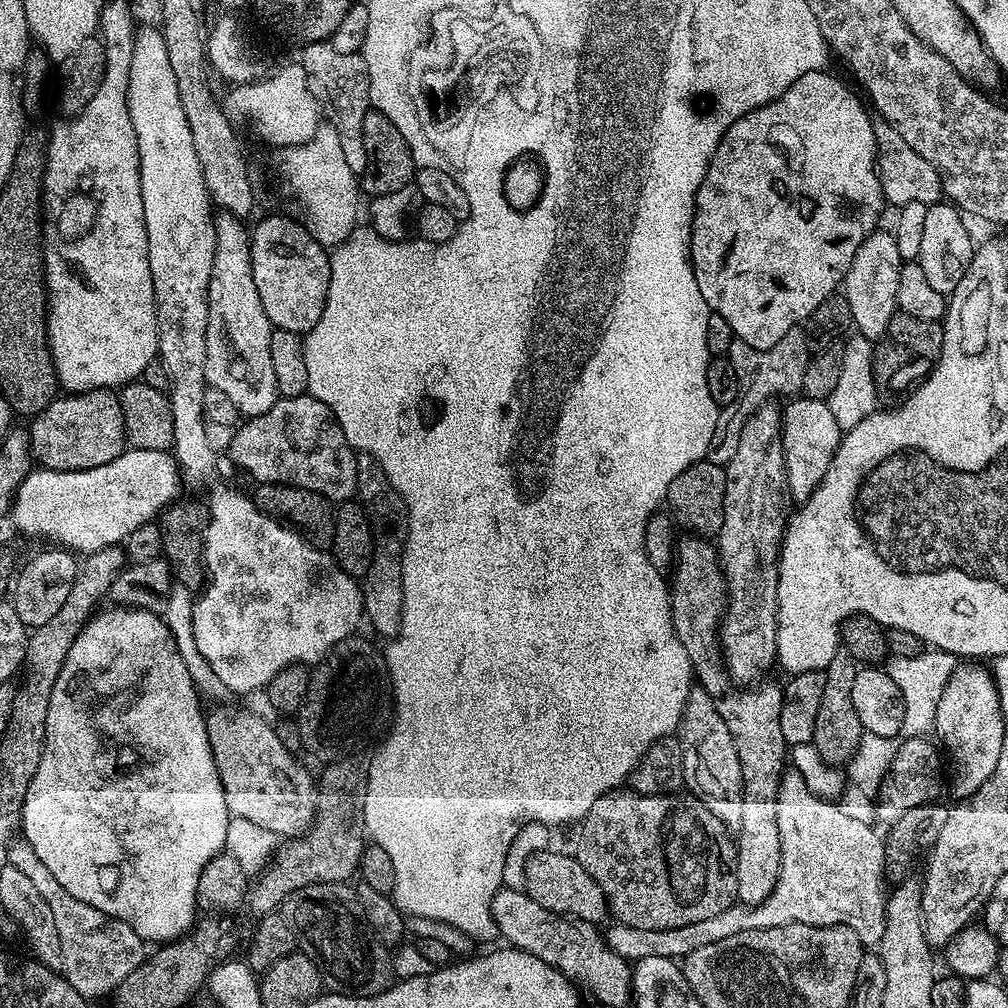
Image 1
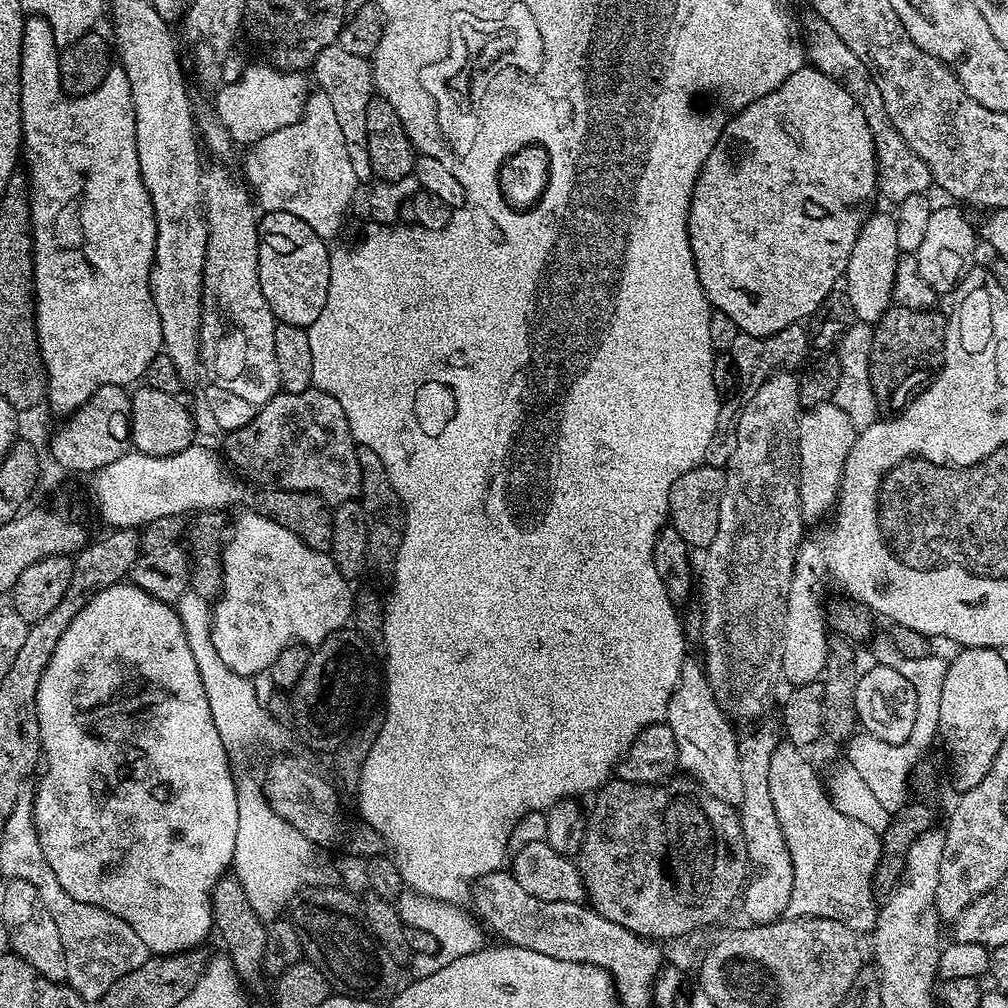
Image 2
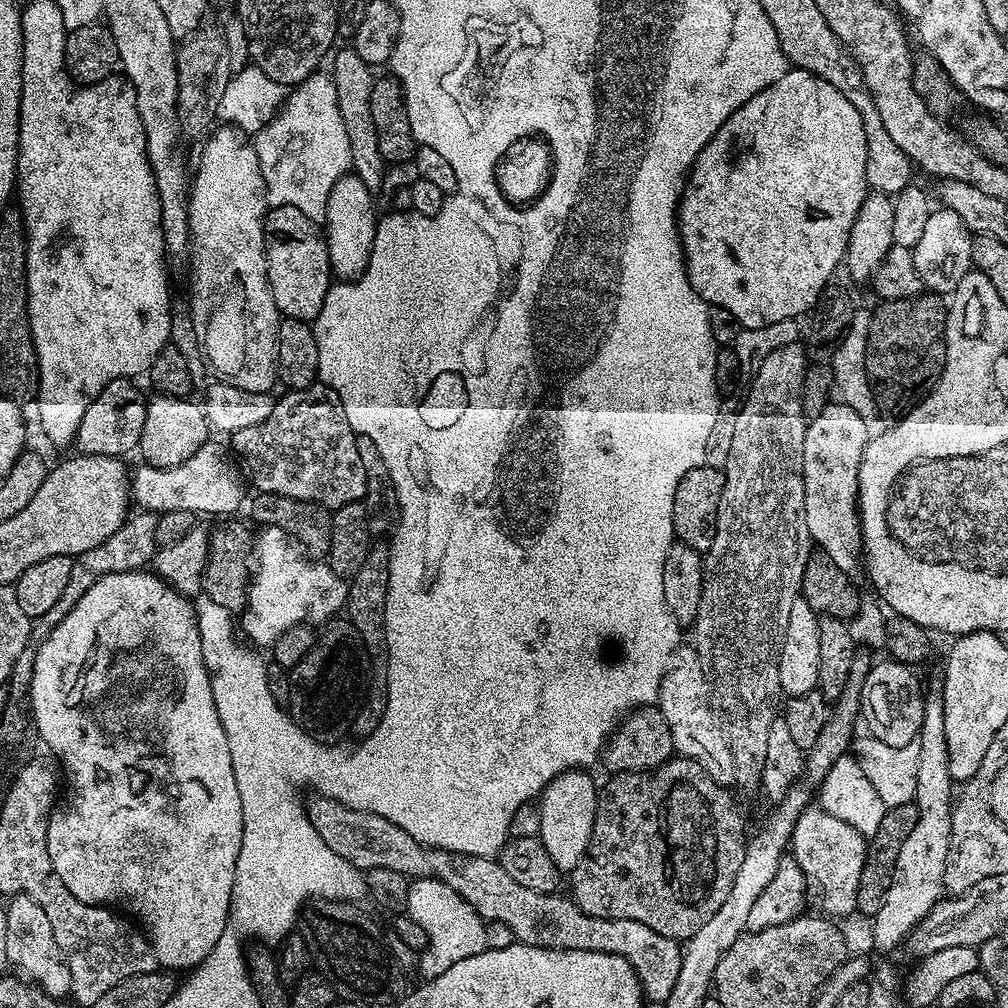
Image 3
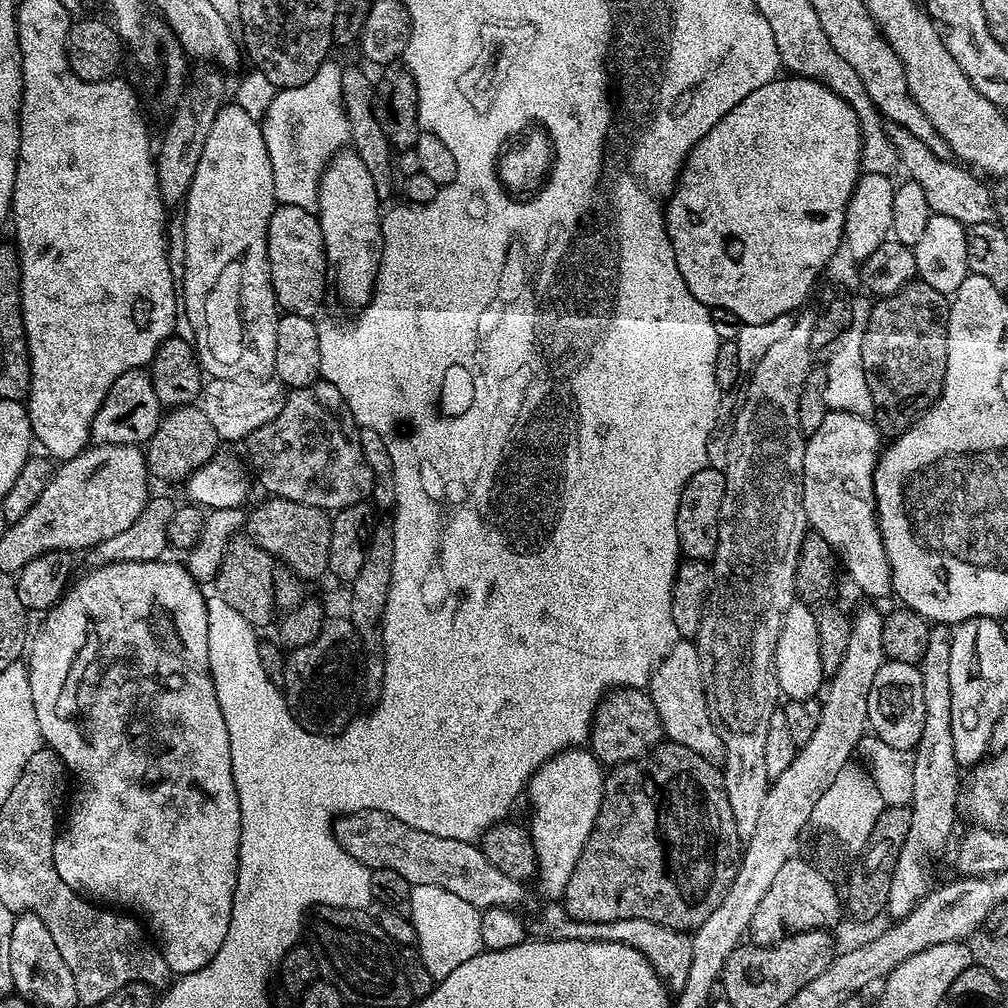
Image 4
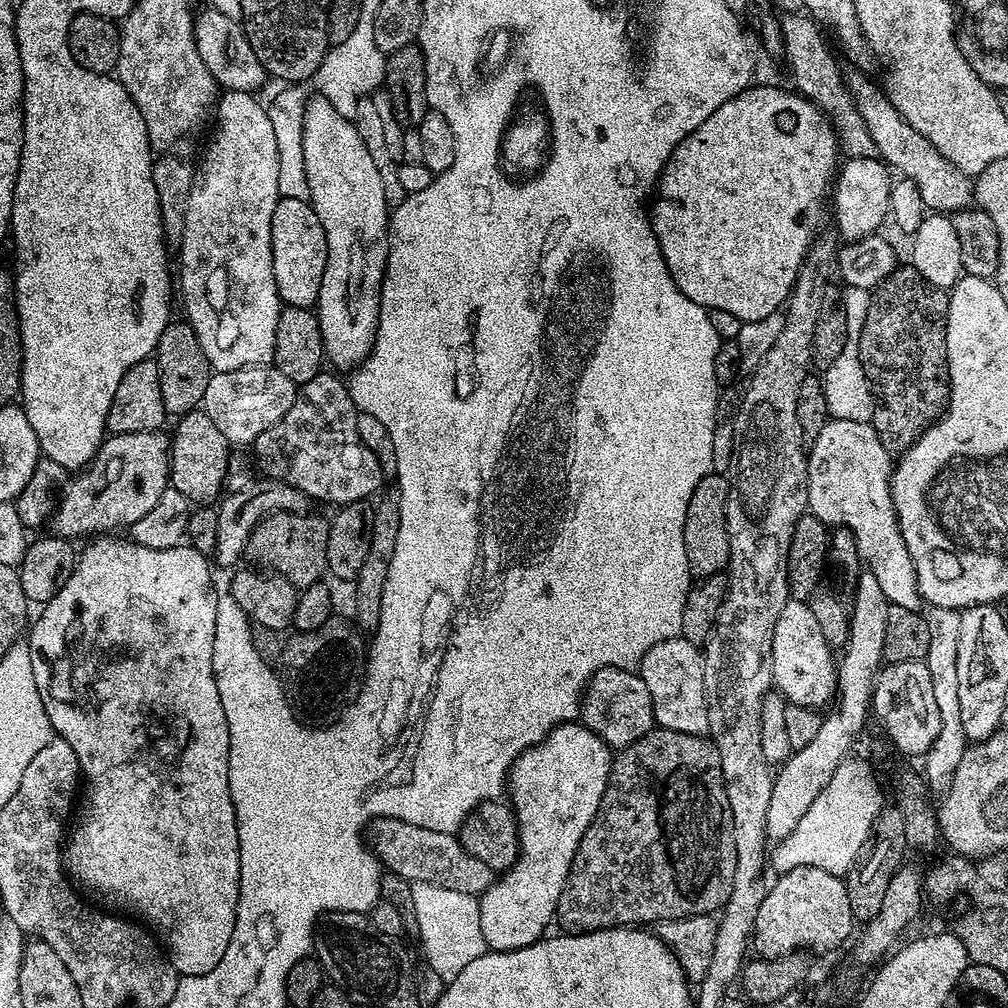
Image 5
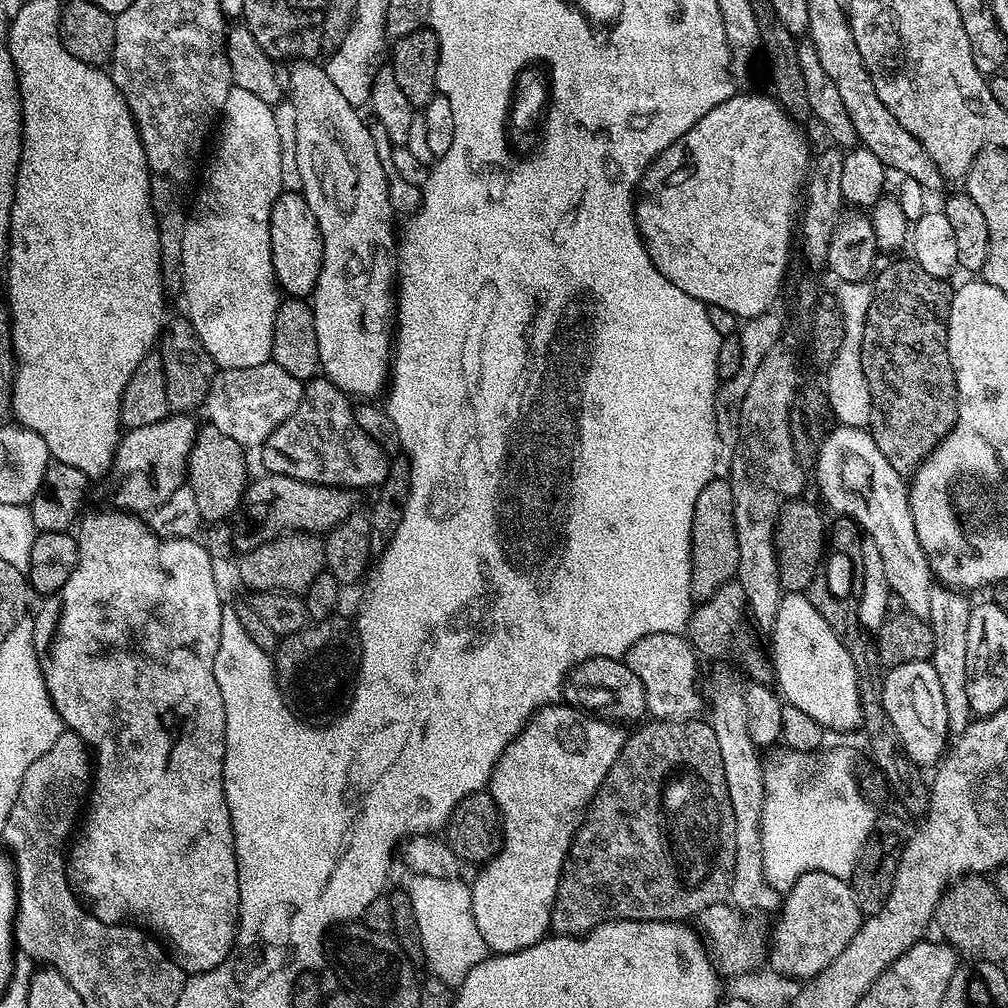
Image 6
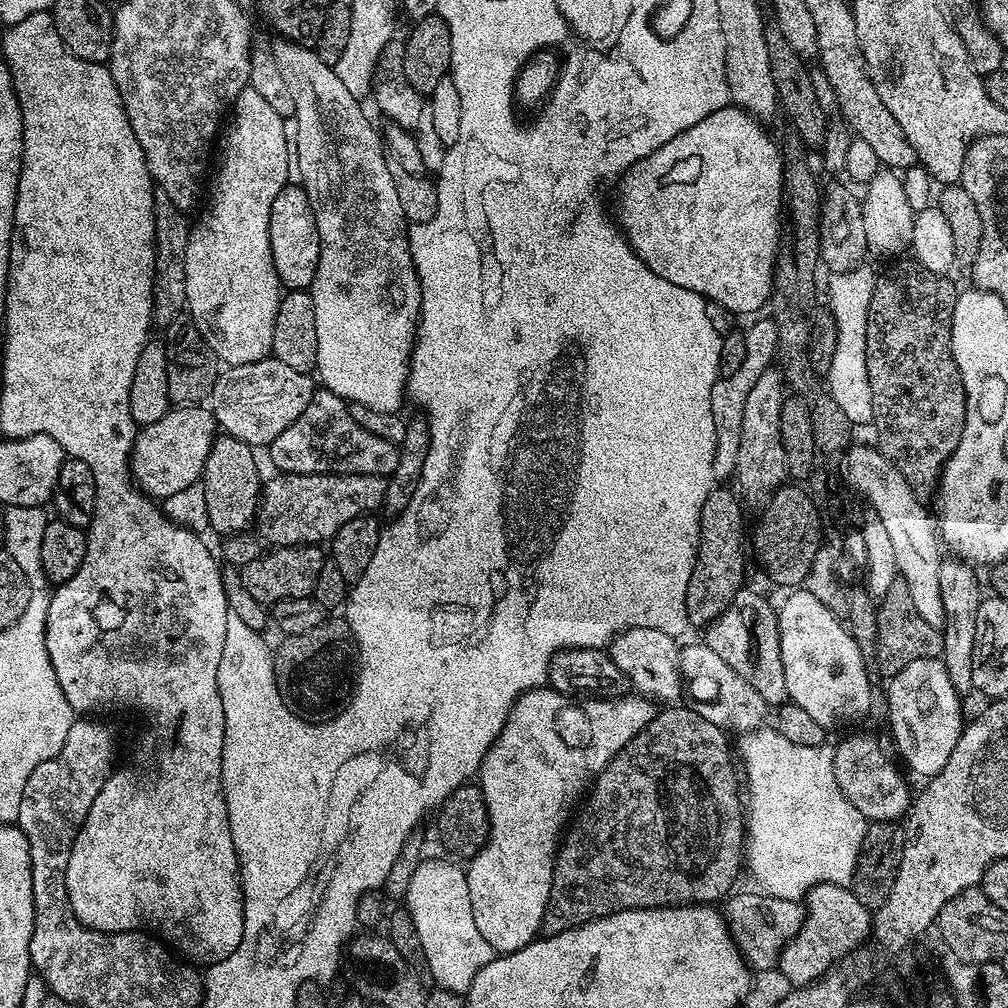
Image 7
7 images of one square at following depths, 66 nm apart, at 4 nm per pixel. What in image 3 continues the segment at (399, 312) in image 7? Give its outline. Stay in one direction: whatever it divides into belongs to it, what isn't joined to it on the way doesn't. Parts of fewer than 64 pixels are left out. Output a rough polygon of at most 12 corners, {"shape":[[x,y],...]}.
{"shape":[[356,175],[334,182],[322,231],[340,278],[356,278],[378,211]]}

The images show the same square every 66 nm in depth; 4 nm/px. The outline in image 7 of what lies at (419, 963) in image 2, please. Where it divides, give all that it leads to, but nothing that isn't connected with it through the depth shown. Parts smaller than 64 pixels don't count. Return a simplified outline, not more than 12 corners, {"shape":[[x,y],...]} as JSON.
{"shape":[[421,860],[406,907],[427,975],[464,994],[494,959],[468,873]]}

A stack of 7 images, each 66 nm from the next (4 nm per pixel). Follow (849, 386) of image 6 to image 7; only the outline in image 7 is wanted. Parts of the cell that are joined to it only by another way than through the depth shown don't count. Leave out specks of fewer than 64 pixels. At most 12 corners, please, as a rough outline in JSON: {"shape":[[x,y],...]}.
{"shape":[[835,273],[836,349],[826,392],[852,426],[872,424],[866,322],[876,278]]}

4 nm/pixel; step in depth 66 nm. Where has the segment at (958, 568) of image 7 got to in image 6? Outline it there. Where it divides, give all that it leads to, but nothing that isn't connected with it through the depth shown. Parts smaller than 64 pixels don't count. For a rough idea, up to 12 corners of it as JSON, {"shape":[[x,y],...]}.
{"shape":[[928,589],[931,663],[949,733],[968,728],[966,629],[973,601]]}

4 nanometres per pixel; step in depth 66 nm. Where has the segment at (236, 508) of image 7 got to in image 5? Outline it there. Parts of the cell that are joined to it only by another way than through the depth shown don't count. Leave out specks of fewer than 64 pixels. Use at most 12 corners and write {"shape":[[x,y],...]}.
{"shape":[[203,410],[175,421],[170,484],[211,505],[228,478],[228,439]]}

